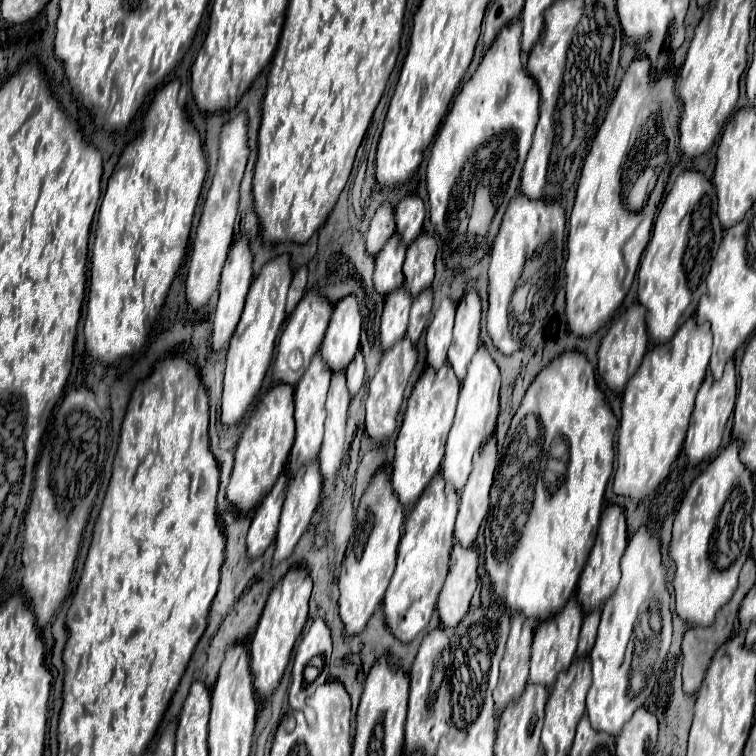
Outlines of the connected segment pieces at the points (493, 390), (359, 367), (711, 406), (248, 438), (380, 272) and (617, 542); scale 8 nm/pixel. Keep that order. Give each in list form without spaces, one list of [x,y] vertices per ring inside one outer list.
[[[479,346],[479,350],[475,352],[467,376],[461,382],[461,394],[459,394],[459,402],[457,402],[457,412],[455,412],[455,420],[447,438],[447,446],[445,446],[445,458],[441,462],[441,474],[445,478],[445,482],[455,490],[461,492],[461,488],[467,482],[467,476],[471,472],[471,458],[475,454],[475,450],[493,436],[495,432],[495,424],[497,424],[497,414],[499,414],[499,397],[501,387],[501,375],[497,364],[493,362],[493,358],[489,356],[489,352],[485,350],[485,346]]]
[[[361,352],[355,354],[355,358],[347,366],[345,374],[347,374],[347,388],[349,388],[349,392],[357,394],[361,390],[361,386],[363,386],[363,374],[365,374],[365,364],[363,364]]]
[[[729,360],[723,372],[721,380],[709,380],[710,377],[704,379],[695,399],[693,414],[691,414],[691,422],[689,422],[689,430],[687,430],[687,438],[685,438],[685,456],[691,462],[691,466],[697,466],[701,460],[713,458],[719,452],[721,446],[721,436],[723,436],[723,428],[733,412],[735,406],[735,396],[737,396],[737,380],[735,380],[735,366]]]
[[[277,384],[273,386],[255,406],[235,452],[235,466],[227,486],[227,498],[241,512],[253,510],[267,490],[275,484],[275,478],[283,472],[289,450],[295,440],[295,422],[293,422],[293,386]]]
[[[395,232],[387,244],[383,246],[383,250],[375,256],[375,290],[383,296],[387,296],[391,290],[399,288],[403,284],[403,266],[405,260],[405,244],[399,238],[399,234]]]
[[[609,504],[603,514],[601,514],[601,524],[599,524],[599,532],[597,532],[597,540],[595,546],[589,554],[589,560],[581,572],[579,584],[577,584],[577,598],[579,604],[583,606],[583,610],[593,610],[595,606],[605,604],[605,600],[615,592],[621,572],[619,572],[619,560],[625,552],[627,546],[627,526],[625,526],[625,514],[623,508],[617,504]]]

